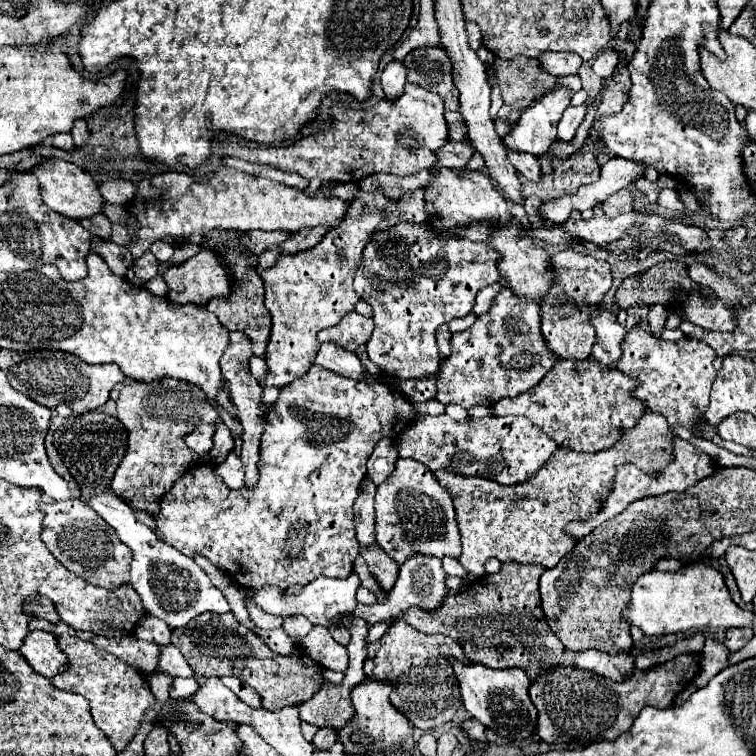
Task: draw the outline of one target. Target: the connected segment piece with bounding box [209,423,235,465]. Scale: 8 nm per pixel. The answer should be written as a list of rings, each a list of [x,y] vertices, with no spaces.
[[[219,423],[217,425],[217,433],[215,433],[215,437],[213,437],[213,449],[209,451],[209,455],[211,455],[211,461],[217,465],[217,463],[221,463],[221,461],[225,461],[227,459],[227,455],[229,455],[229,451],[233,451],[233,435],[231,435],[231,431],[223,425],[223,423]]]

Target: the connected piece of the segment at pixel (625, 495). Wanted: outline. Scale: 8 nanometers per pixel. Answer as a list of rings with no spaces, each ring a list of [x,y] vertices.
[[[675,437],[675,439],[673,439],[673,453],[671,453],[671,455],[673,455],[671,463],[669,463],[663,471],[659,471],[659,473],[645,473],[645,471],[641,471],[641,469],[635,467],[635,465],[621,465],[621,467],[617,469],[617,473],[615,473],[613,487],[611,487],[607,499],[603,501],[599,513],[593,515],[593,517],[589,517],[589,519],[585,519],[585,521],[571,521],[571,523],[567,523],[567,525],[565,525],[565,533],[567,533],[569,537],[573,537],[573,539],[579,541],[579,539],[583,539],[585,535],[589,535],[595,527],[599,527],[603,521],[613,519],[615,515],[619,515],[629,503],[633,503],[633,501],[637,501],[637,499],[643,499],[643,497],[651,497],[651,495],[663,495],[663,493],[667,493],[667,491],[685,491],[687,487],[693,487],[693,485],[699,483],[701,479],[711,477],[711,475],[719,469],[719,467],[715,467],[713,457],[709,457],[707,453],[695,449],[695,445],[691,445],[689,441],[685,441],[685,439],[681,439],[681,437]]]

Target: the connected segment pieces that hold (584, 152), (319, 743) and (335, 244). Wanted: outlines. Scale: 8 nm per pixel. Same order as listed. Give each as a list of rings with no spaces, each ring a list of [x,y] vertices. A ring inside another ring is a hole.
[[[583,147],[569,159],[553,159],[553,165],[555,165],[553,171],[555,189],[561,193],[573,193],[581,185],[599,179],[599,165],[589,147]]]
[[[319,729],[313,737],[313,745],[319,749],[329,749],[337,741],[337,733],[333,729]]]
[[[425,189],[405,193],[401,199],[393,201],[393,207],[389,207],[391,199],[381,193],[355,193],[349,219],[345,219],[341,231],[327,231],[319,245],[309,251],[301,251],[301,255],[279,257],[277,263],[261,275],[265,279],[265,307],[273,319],[265,353],[267,375],[259,379],[261,387],[285,387],[309,371],[319,345],[317,333],[337,325],[341,315],[353,311],[355,303],[359,301],[353,291],[353,275],[361,263],[365,245],[375,233],[385,231],[401,221],[425,223],[427,215],[423,191]],[[381,203],[385,203],[385,211],[377,211]]]

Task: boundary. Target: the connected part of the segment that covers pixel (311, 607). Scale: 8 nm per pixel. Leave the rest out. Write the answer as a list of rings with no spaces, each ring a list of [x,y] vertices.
[[[349,575],[349,579],[329,579],[329,577],[319,577],[305,585],[297,595],[289,595],[281,591],[275,585],[265,585],[261,589],[251,589],[245,593],[245,599],[253,601],[259,609],[271,615],[281,615],[281,617],[295,617],[295,615],[305,615],[313,625],[333,625],[343,619],[345,613],[353,613],[355,607],[355,591],[359,587],[357,575]]]

